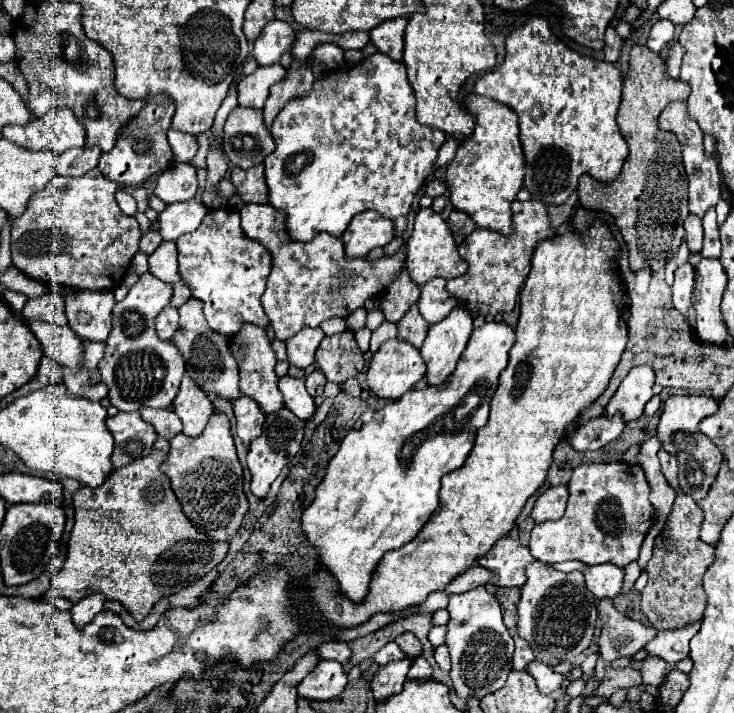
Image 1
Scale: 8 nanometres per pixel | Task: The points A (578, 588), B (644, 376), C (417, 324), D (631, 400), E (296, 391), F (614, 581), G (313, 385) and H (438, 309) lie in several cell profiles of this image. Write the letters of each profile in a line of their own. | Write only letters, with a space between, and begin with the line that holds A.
A
B D
C
E
F
G
H

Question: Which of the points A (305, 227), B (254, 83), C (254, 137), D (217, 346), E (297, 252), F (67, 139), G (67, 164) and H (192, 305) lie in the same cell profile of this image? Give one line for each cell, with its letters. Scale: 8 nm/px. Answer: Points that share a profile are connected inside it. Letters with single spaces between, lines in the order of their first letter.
A
B
C
D H
E
F
G

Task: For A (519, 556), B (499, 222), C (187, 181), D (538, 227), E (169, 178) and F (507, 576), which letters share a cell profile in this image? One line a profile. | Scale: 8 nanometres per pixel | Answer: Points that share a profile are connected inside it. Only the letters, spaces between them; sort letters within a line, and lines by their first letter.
A F
B
C E
D

